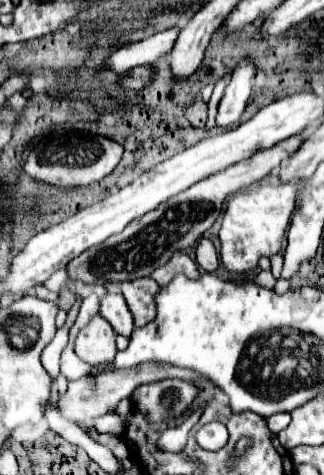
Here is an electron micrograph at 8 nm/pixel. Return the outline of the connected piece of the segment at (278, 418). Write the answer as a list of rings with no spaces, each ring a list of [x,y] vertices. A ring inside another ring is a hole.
[[[288,412],[272,414],[266,422],[268,422],[268,428],[270,428],[274,434],[278,434],[280,430],[284,430],[284,428],[290,424],[290,414],[288,414]]]

